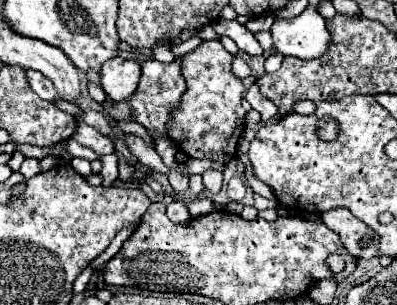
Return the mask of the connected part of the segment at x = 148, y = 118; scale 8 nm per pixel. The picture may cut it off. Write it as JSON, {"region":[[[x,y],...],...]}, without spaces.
{"region":[[[143,61],[143,73],[141,73],[141,81],[139,81],[139,87],[135,91],[135,95],[129,99],[129,105],[133,109],[133,117],[135,121],[143,123],[151,137],[155,133],[165,135],[165,123],[169,119],[169,113],[173,107],[177,107],[177,101],[179,97],[183,95],[185,91],[185,81],[183,81],[183,75],[181,75],[181,69],[179,69],[179,63],[159,63],[159,61]]]}

